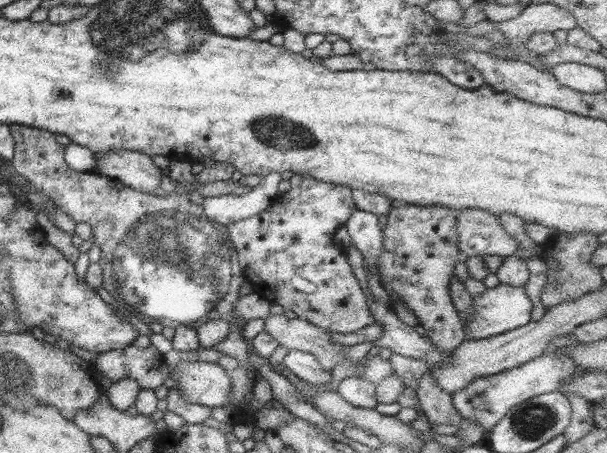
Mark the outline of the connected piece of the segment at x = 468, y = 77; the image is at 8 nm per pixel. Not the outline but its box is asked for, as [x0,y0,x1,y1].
[431,56,486,90]

